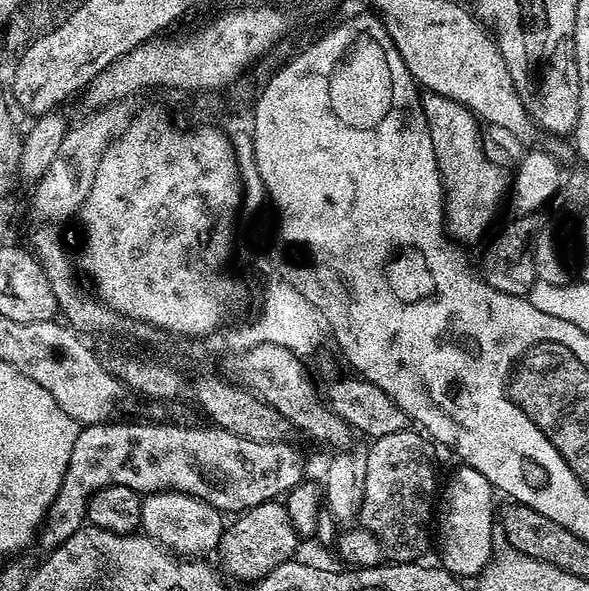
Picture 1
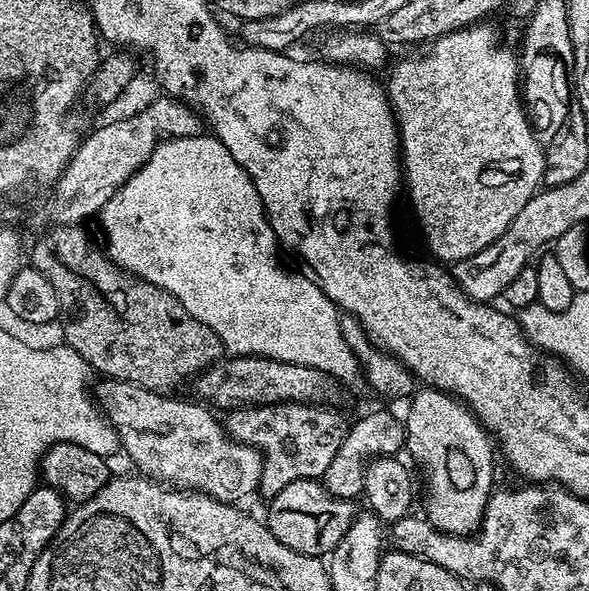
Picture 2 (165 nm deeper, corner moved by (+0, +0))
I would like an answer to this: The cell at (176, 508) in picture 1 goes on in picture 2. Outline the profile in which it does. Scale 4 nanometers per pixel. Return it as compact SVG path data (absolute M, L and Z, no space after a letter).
M101 379L94 388L94 396L99 407L103 409L108 421L116 428L120 436L123 455L128 455L137 464L143 475L159 480L177 490L204 492L224 504L236 504L255 493L260 486L264 473L264 458L248 444L239 444L224 430L217 413L211 407L192 400L172 400L171 395L151 392L128 380Z

